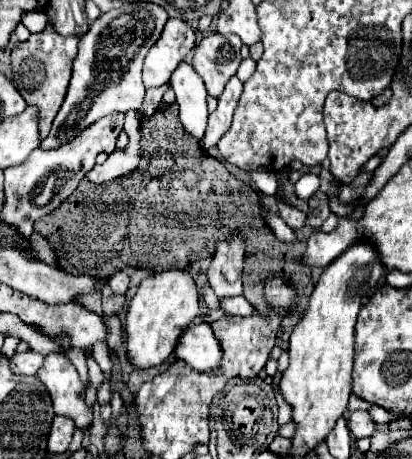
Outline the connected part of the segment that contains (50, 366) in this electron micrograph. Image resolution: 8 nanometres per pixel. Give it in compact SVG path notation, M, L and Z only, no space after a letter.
M47 354L37 378L47 386L55 414L71 418L75 428L91 426L93 412L85 404L87 388L75 366L63 354Z

